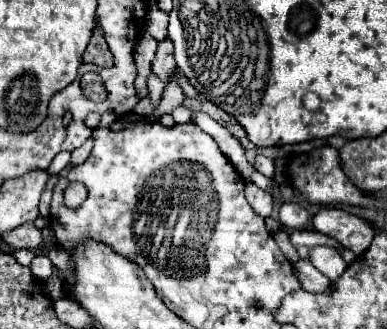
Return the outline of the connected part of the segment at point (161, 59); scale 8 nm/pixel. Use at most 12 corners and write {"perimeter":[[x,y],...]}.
{"perimeter":[[172,41],[158,43],[152,73],[170,83],[176,71]]}

